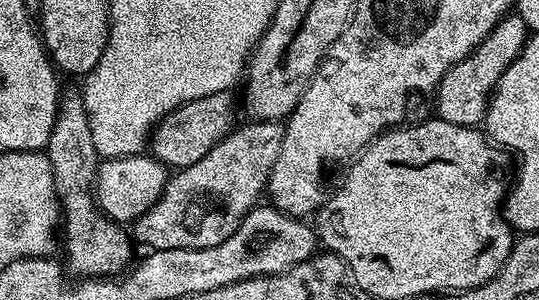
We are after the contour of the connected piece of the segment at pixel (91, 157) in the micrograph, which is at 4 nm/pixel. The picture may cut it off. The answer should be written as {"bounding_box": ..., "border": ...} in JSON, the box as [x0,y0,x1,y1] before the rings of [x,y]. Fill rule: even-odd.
{"bounding_box":[47,90,135,279],"border":[[[66,90],[62,94],[47,154],[51,161],[51,177],[55,181],[59,211],[63,216],[63,263],[68,274],[82,279],[120,276],[134,262],[135,243],[122,224],[108,219],[97,206],[95,184],[99,156],[95,149],[95,137],[91,137],[91,121],[85,108],[85,96],[80,90]]]}

